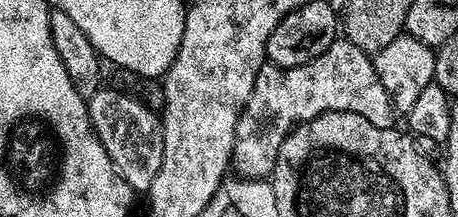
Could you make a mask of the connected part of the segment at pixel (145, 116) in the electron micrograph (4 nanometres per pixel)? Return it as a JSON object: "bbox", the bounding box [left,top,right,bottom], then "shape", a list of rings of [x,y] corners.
{"bbox":[87,89,164,192],"shape":[[[115,89],[100,90],[93,90],[92,99],[90,95],[87,100],[92,132],[102,145],[102,149],[106,149],[113,172],[119,178],[125,179],[133,192],[147,192],[148,186],[158,173],[164,152],[157,112],[152,112],[146,104],[139,103],[131,94]]]}

